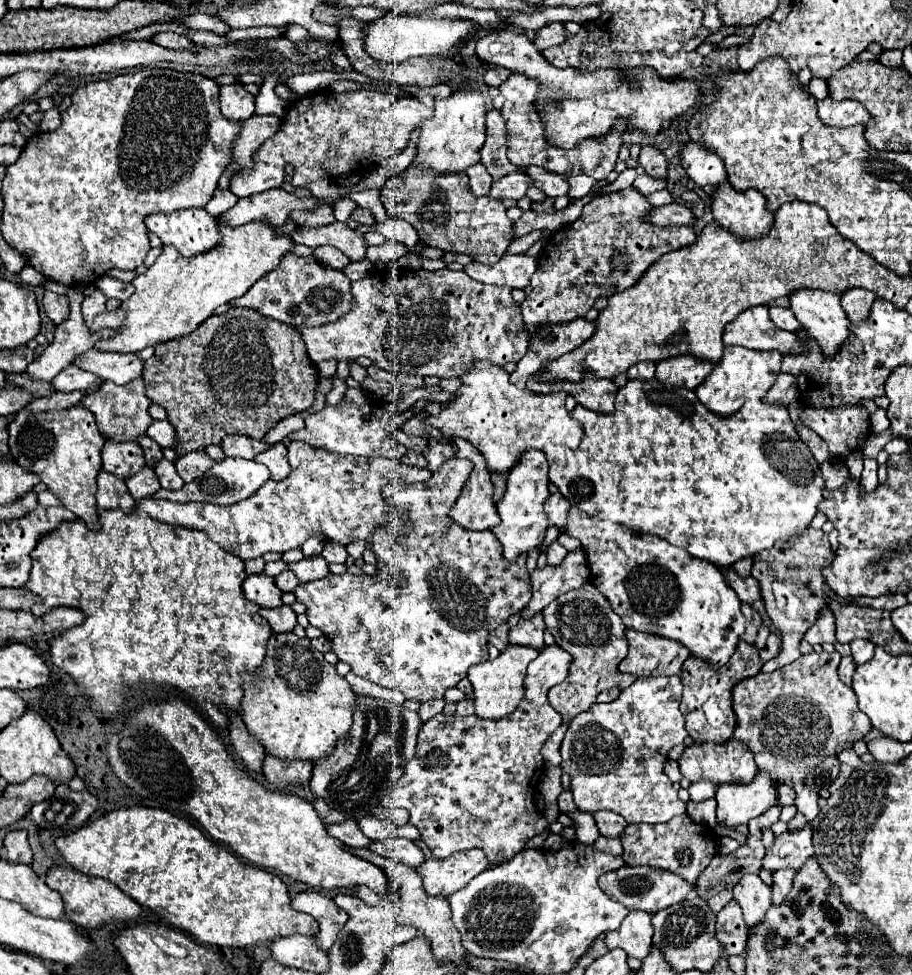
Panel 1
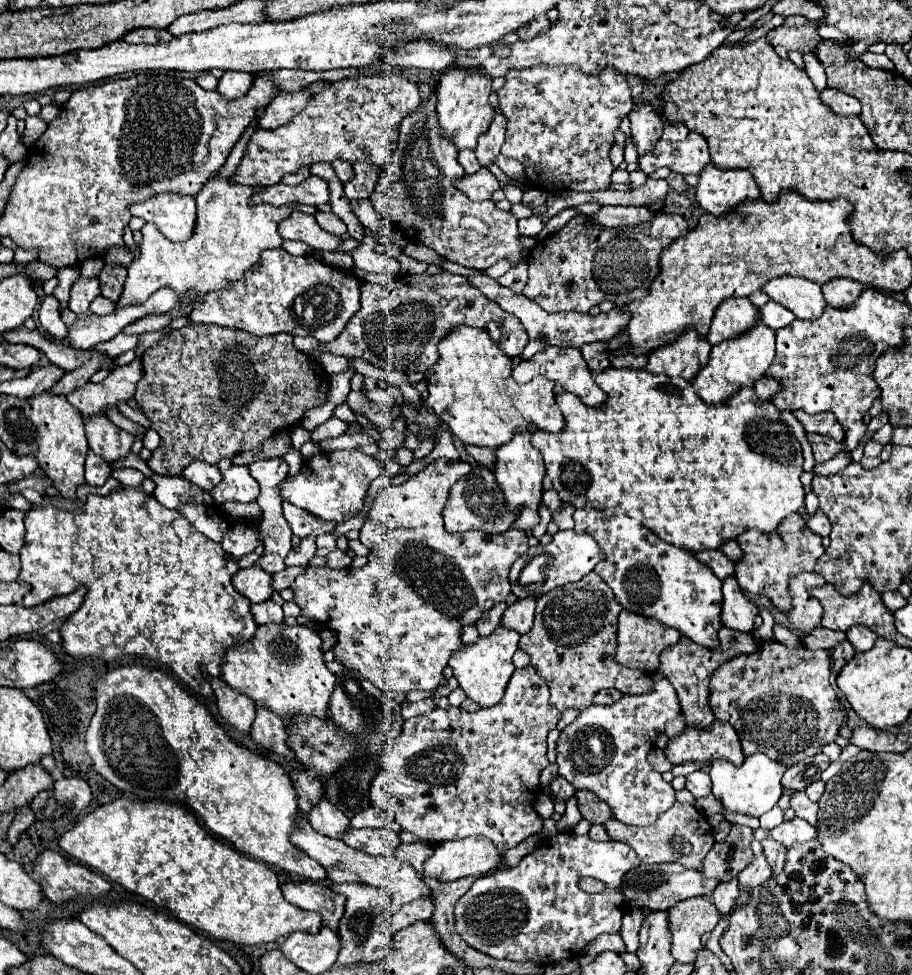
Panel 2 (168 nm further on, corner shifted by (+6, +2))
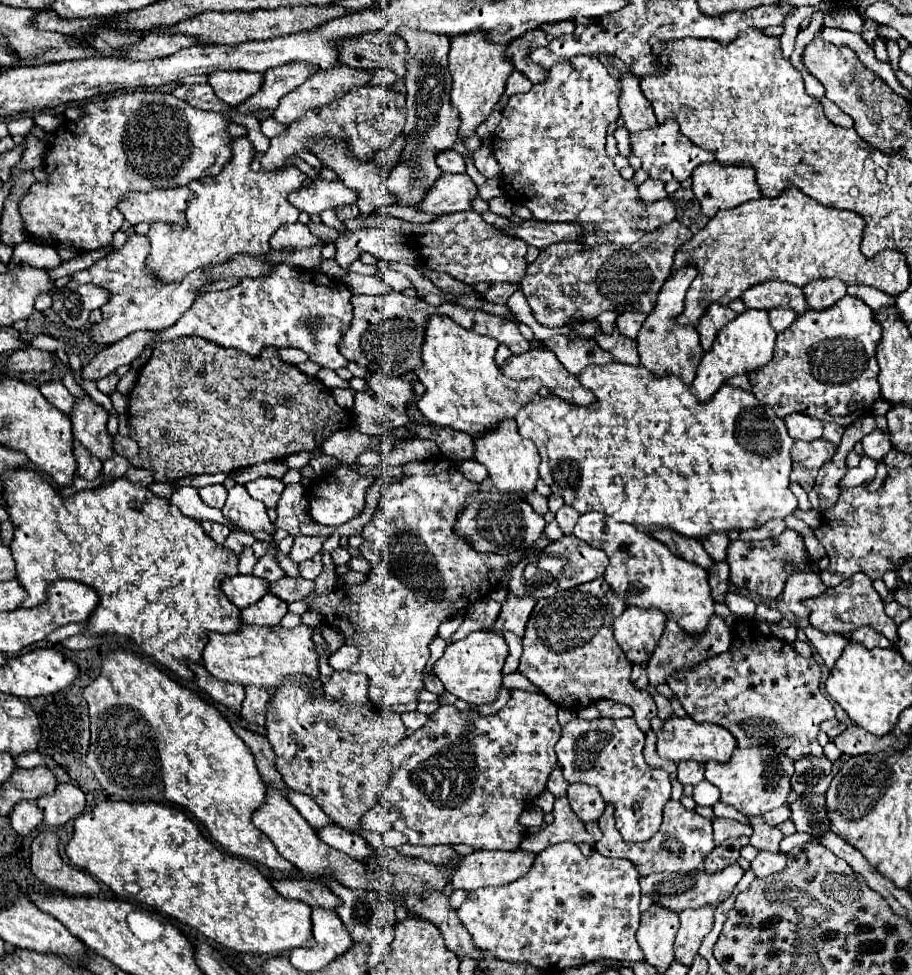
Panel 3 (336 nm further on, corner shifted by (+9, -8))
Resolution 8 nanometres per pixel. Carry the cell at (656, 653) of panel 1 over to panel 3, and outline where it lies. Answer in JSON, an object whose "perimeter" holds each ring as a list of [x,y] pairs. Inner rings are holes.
{"perimeter":[[[628,606],[620,618],[614,622],[614,638],[624,650],[628,662],[646,664],[652,656],[656,642],[660,640],[666,616],[658,610],[640,610],[636,606]]]}

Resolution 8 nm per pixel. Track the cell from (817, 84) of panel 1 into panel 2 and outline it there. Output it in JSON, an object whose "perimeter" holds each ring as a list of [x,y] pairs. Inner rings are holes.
{"perimeter":[[[803,54],[803,60],[805,60],[805,72],[807,72],[807,76],[811,78],[813,86],[815,86],[819,92],[821,92],[823,88],[827,88],[823,64],[815,58],[815,54]]]}

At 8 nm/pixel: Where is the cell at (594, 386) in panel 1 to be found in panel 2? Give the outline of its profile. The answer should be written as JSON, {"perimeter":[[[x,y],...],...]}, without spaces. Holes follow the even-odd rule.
{"perimeter":[[[545,348],[543,352],[537,352],[531,360],[519,362],[519,366],[515,366],[513,370],[513,378],[519,384],[525,384],[535,376],[547,376],[553,382],[559,382],[567,392],[573,392],[575,396],[579,396],[581,402],[587,406],[599,406],[605,400],[605,392],[591,378],[591,370],[587,368],[587,362],[583,360],[577,348]]]}

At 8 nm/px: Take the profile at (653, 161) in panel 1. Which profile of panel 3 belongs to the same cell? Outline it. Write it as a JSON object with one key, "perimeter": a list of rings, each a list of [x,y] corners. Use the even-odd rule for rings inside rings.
{"perimeter":[[[626,74],[622,76],[622,96],[620,96],[620,114],[628,132],[640,132],[648,128],[656,128],[656,116],[646,100],[644,92],[640,90],[640,82],[636,76]]]}

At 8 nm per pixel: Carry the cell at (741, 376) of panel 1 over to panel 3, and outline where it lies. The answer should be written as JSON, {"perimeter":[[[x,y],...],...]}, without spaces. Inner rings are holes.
{"perimeter":[[[746,310],[744,314],[740,314],[736,320],[728,322],[720,330],[712,350],[704,352],[698,372],[696,372],[696,378],[690,386],[692,394],[696,394],[696,398],[700,402],[706,402],[708,398],[712,398],[712,394],[716,394],[716,390],[720,386],[726,384],[728,378],[740,376],[740,374],[746,376],[752,370],[766,366],[772,360],[774,342],[776,342],[776,332],[772,330],[772,326],[768,322],[768,312],[766,310]]]}

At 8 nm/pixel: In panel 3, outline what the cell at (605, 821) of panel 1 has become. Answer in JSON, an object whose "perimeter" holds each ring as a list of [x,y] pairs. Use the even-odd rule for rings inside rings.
{"perimeter":[[[572,784],[568,788],[568,800],[570,800],[574,814],[584,824],[596,822],[606,808],[600,792],[594,786],[586,786],[586,784]]]}

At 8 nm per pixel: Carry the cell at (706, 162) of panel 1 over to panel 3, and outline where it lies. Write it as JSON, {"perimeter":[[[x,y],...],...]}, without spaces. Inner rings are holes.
{"perimeter":[[[676,120],[658,124],[652,130],[642,130],[636,134],[630,134],[630,148],[632,148],[632,154],[642,160],[642,168],[650,174],[650,180],[660,180],[660,182],[670,182],[670,180],[682,182],[692,176],[696,166],[708,164],[714,160],[712,152],[698,148],[696,144],[692,144],[688,138],[684,138],[680,134]]]}

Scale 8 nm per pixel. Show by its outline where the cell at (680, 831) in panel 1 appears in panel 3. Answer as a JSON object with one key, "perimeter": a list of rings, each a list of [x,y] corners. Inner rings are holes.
{"perimeter":[[[670,800],[664,806],[664,820],[660,830],[642,844],[628,844],[622,840],[620,832],[614,826],[614,810],[612,806],[606,806],[604,814],[598,820],[598,826],[602,830],[602,840],[596,842],[596,850],[602,856],[612,856],[612,858],[628,858],[634,862],[638,868],[640,876],[648,876],[652,872],[692,872],[700,868],[704,858],[714,850],[714,840],[712,840],[712,822],[702,818],[698,812],[686,810],[680,802]]]}

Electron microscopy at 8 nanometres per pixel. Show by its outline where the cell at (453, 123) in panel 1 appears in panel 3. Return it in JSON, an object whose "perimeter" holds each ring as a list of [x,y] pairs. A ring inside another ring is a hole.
{"perimeter":[[[472,30],[472,34],[460,34],[456,38],[450,38],[450,54],[448,54],[448,68],[452,74],[452,90],[450,90],[450,102],[458,110],[460,128],[458,138],[466,140],[472,134],[476,134],[476,128],[486,122],[494,106],[498,104],[500,94],[504,92],[506,78],[514,70],[512,64],[508,64],[506,46],[496,46],[484,38],[480,30]]]}

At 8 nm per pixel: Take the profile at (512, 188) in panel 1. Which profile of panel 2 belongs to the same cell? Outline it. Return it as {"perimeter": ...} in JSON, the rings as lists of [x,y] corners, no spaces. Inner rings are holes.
{"perimeter":[[[481,168],[475,174],[463,174],[463,178],[455,180],[455,188],[471,200],[487,200],[499,190],[499,180],[487,168]]]}

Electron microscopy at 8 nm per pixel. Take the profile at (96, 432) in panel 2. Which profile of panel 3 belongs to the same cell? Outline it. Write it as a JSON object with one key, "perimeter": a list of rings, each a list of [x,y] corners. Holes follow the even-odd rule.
{"perimeter":[[[78,398],[78,404],[74,406],[70,420],[72,420],[74,438],[86,450],[90,450],[92,456],[106,462],[116,454],[114,452],[114,440],[106,432],[108,412],[100,404],[96,404],[90,398]]]}

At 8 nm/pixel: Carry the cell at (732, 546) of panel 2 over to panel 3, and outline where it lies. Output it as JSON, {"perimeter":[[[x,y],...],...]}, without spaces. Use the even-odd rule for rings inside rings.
{"perimeter":[[[712,534],[710,538],[706,538],[702,542],[704,550],[714,558],[714,562],[720,562],[720,560],[726,560],[726,546],[730,544],[730,538],[728,534]]]}

